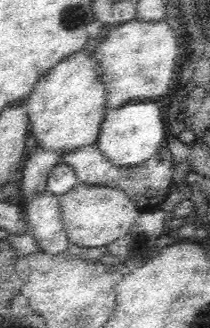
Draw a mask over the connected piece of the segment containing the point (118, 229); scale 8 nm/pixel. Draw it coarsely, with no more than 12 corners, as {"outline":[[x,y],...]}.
{"outline":[[78,183],[58,198],[68,241],[104,247],[141,212],[121,189]]}

